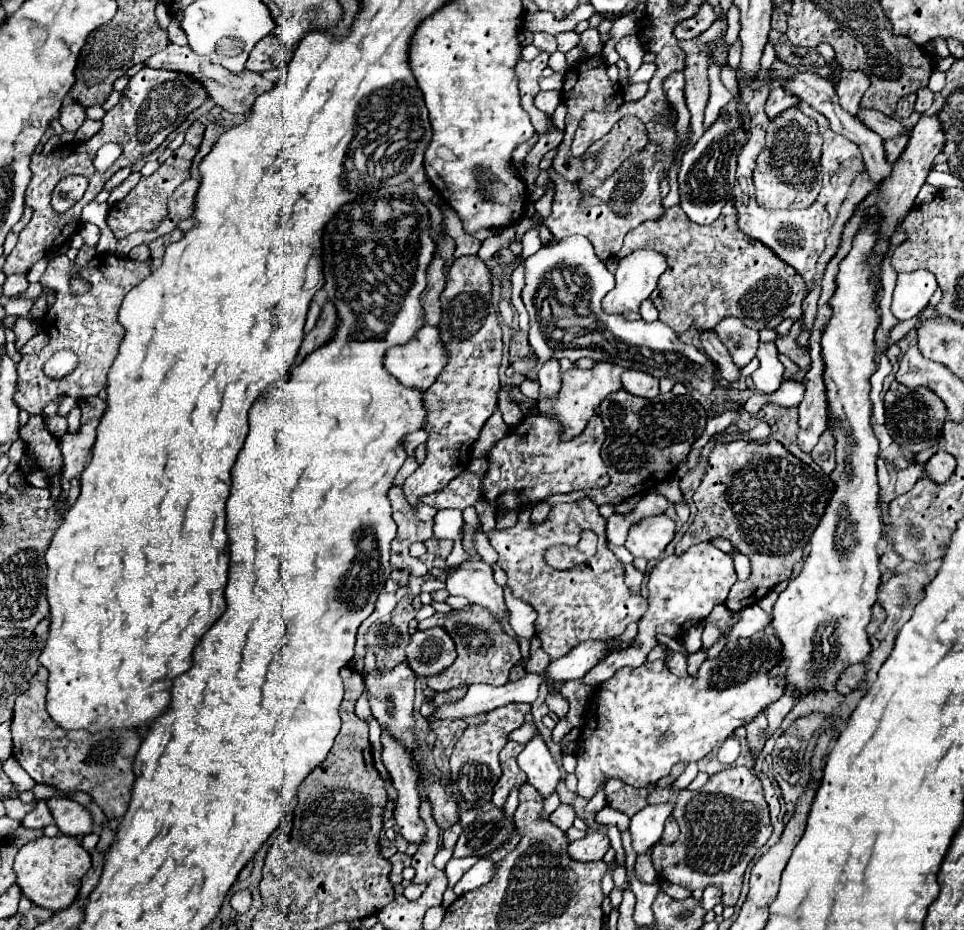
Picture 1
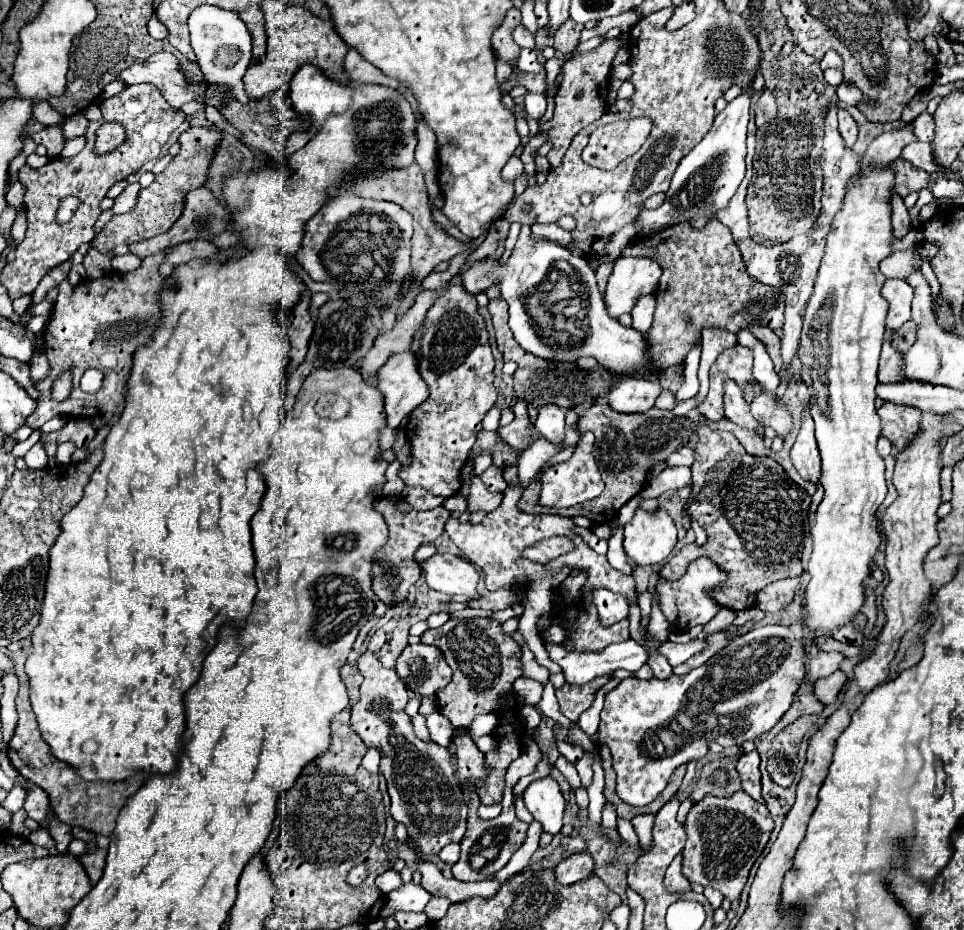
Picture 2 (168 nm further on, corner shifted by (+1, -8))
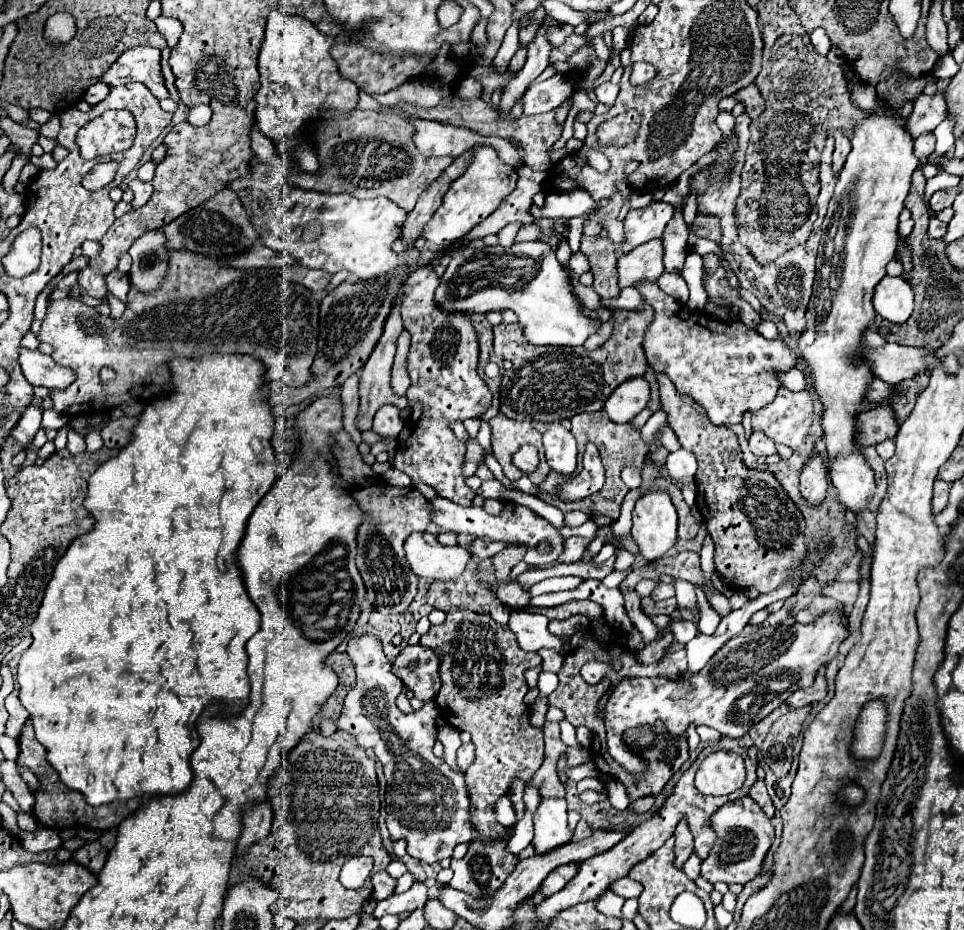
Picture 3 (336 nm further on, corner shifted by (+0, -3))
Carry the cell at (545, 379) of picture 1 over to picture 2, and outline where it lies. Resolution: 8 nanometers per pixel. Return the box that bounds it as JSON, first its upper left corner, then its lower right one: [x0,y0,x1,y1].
[536,405,564,445]

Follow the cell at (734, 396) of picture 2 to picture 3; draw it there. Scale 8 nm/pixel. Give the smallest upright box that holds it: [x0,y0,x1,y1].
[749,430,775,456]

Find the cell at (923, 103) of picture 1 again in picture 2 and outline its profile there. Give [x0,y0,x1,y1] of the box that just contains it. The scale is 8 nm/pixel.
[912,111,934,143]

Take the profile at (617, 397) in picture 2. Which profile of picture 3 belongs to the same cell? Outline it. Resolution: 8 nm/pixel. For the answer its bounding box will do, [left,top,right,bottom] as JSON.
[605,376,651,422]

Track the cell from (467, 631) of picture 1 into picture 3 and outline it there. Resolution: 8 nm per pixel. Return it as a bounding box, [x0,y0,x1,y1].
[421,610,543,838]

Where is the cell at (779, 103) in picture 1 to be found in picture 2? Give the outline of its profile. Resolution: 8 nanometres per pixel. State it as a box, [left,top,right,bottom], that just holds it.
[754,91,776,127]

